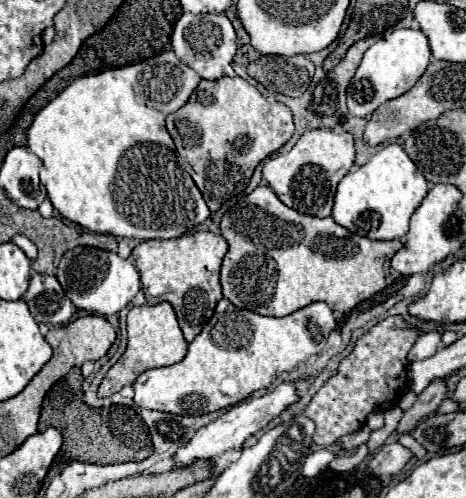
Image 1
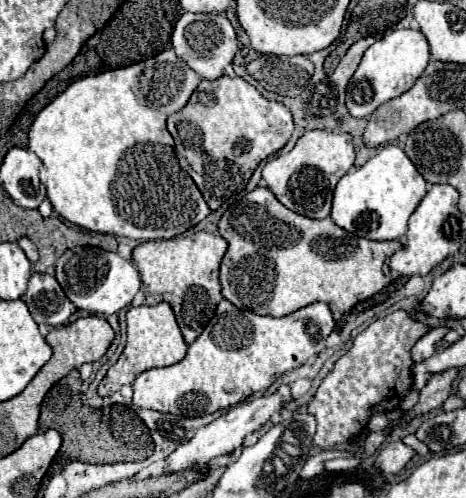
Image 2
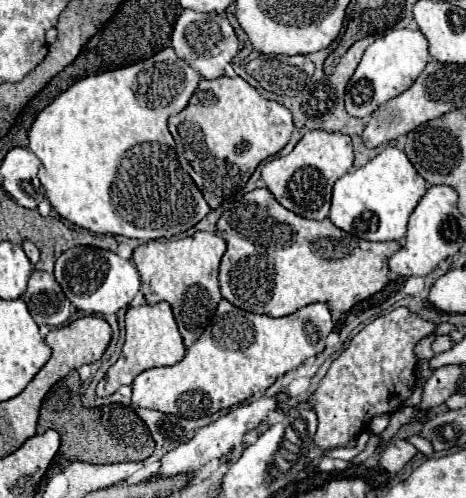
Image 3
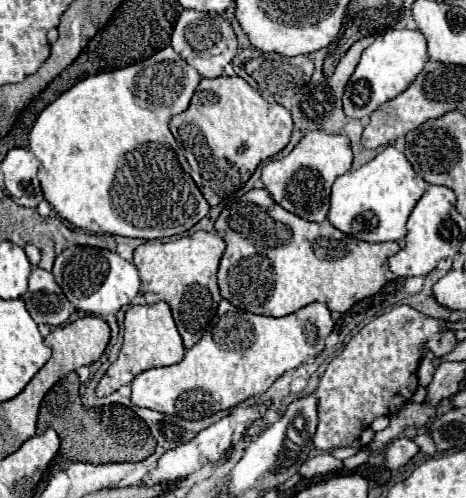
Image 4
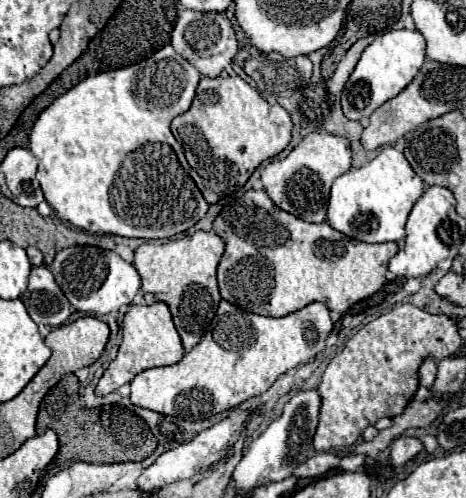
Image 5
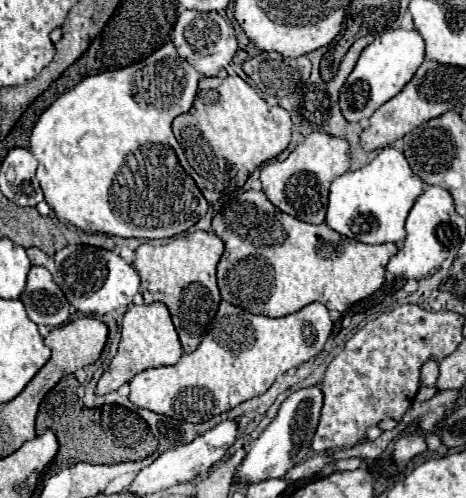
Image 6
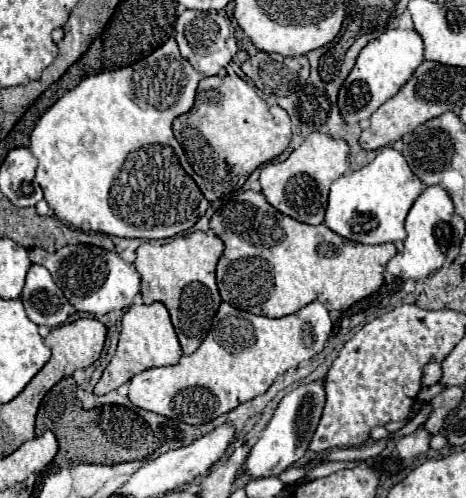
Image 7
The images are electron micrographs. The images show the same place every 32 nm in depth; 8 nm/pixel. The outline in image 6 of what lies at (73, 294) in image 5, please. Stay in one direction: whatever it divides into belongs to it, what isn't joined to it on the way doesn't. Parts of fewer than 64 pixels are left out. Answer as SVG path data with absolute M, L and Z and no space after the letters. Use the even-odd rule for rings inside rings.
M66 246L52 256L50 272L54 282L62 288L68 302L84 314L104 316L112 310L132 304L132 298L140 290L140 276L136 268L124 262L116 252L102 250L96 246Z

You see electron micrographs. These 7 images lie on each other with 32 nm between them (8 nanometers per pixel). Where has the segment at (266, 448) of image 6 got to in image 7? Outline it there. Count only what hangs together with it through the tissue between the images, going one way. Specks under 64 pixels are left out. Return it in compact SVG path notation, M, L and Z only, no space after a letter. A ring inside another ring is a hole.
M314 380L308 384L300 384L298 388L294 388L292 392L288 392L278 408L274 410L272 420L268 422L268 426L264 428L260 440L254 444L248 460L246 460L246 472L254 478L260 476L278 476L280 472L284 472L288 466L292 466L294 462L298 462L304 452L308 450L310 438L320 422L322 416L322 408L326 404L326 392L324 392L324 382L326 380Z

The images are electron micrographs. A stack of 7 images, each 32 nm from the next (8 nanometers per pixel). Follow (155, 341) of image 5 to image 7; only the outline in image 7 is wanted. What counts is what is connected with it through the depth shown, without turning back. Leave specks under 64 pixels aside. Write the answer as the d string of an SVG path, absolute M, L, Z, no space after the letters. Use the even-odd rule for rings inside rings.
M156 302L150 306L146 304L132 306L122 318L122 332L120 332L116 354L112 356L110 364L104 368L104 374L94 388L94 394L102 396L112 390L118 390L124 382L128 382L134 374L142 370L148 370L154 366L174 366L180 360L180 356L182 356L182 350L164 304Z

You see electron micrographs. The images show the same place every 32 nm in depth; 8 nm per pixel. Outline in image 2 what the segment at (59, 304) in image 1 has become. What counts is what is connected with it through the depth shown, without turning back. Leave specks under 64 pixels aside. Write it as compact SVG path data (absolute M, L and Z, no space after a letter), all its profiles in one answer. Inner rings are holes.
M40 272L32 274L28 282L28 290L22 296L22 300L30 308L30 314L36 320L36 324L62 326L76 310L72 302L66 298L66 294L62 292L56 278Z

